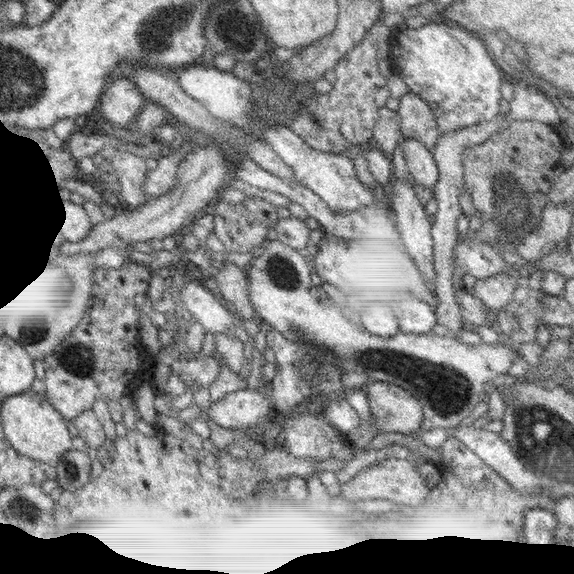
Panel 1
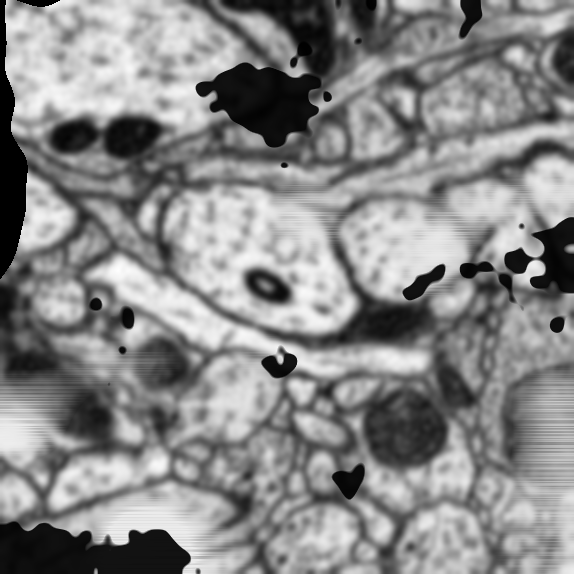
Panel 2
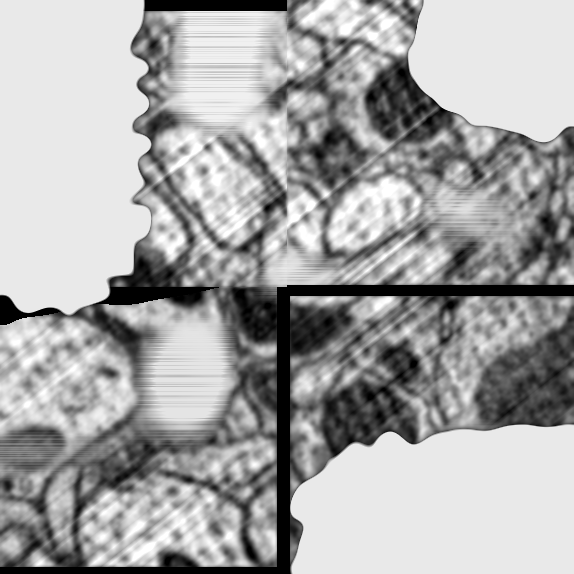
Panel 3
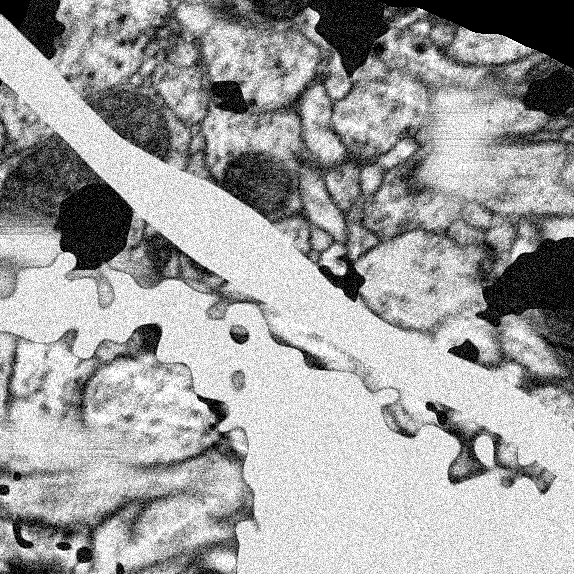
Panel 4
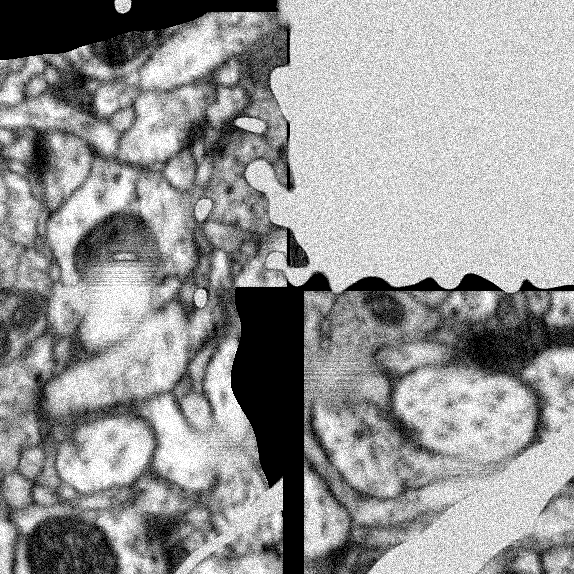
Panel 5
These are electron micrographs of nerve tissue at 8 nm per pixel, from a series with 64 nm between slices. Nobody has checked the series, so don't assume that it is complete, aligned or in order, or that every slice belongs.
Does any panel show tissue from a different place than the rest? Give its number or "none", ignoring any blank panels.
1

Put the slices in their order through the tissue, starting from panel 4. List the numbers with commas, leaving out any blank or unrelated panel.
4, 2, 3, 5

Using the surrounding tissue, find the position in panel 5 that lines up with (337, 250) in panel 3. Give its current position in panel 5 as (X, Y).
(144, 418)

